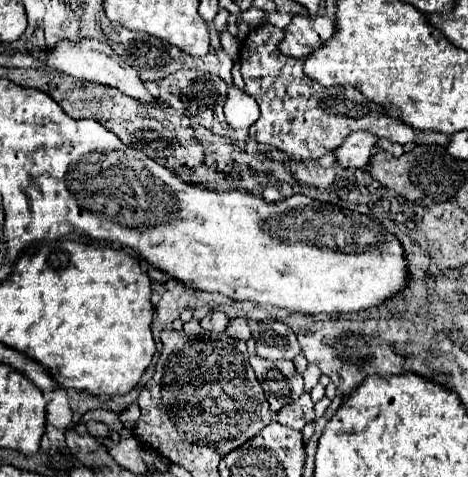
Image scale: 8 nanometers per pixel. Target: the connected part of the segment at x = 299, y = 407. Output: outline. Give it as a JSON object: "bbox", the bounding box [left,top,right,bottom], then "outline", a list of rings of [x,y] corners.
{"bbox":[276,393,314,429],"outline":[[[302,393],[296,401],[284,405],[278,413],[276,413],[276,421],[284,423],[292,429],[302,429],[304,425],[314,421],[314,403],[310,399],[308,393]]]}

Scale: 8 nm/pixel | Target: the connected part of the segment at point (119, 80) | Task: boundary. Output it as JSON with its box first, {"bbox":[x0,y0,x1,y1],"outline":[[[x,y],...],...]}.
{"bbox":[44,39,160,107],"outline":[[[84,39],[84,43],[62,43],[60,47],[54,47],[52,51],[46,53],[44,63],[48,67],[58,69],[60,73],[72,75],[76,79],[86,79],[92,83],[100,83],[100,85],[108,85],[118,89],[124,95],[134,97],[136,101],[142,101],[150,107],[158,107],[160,101],[156,97],[150,95],[150,91],[144,87],[144,81],[138,77],[138,71],[134,67],[128,67],[118,55],[116,51],[112,51],[108,45],[96,41],[96,39]]]}

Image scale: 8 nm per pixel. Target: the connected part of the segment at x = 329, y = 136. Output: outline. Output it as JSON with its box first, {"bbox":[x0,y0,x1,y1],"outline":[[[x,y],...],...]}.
{"bbox":[240,25,448,161],"outline":[[[272,25],[256,27],[248,33],[240,47],[240,63],[244,77],[244,93],[254,97],[260,105],[260,119],[250,127],[258,143],[266,143],[284,151],[296,161],[318,159],[324,153],[336,151],[340,143],[354,131],[368,131],[376,137],[386,137],[400,145],[442,145],[446,147],[448,135],[436,131],[412,131],[404,127],[398,119],[390,119],[382,107],[368,103],[360,91],[352,85],[348,87],[324,87],[314,79],[308,79],[302,71],[302,61],[294,57],[280,55],[276,43],[282,39],[282,29]]]}

